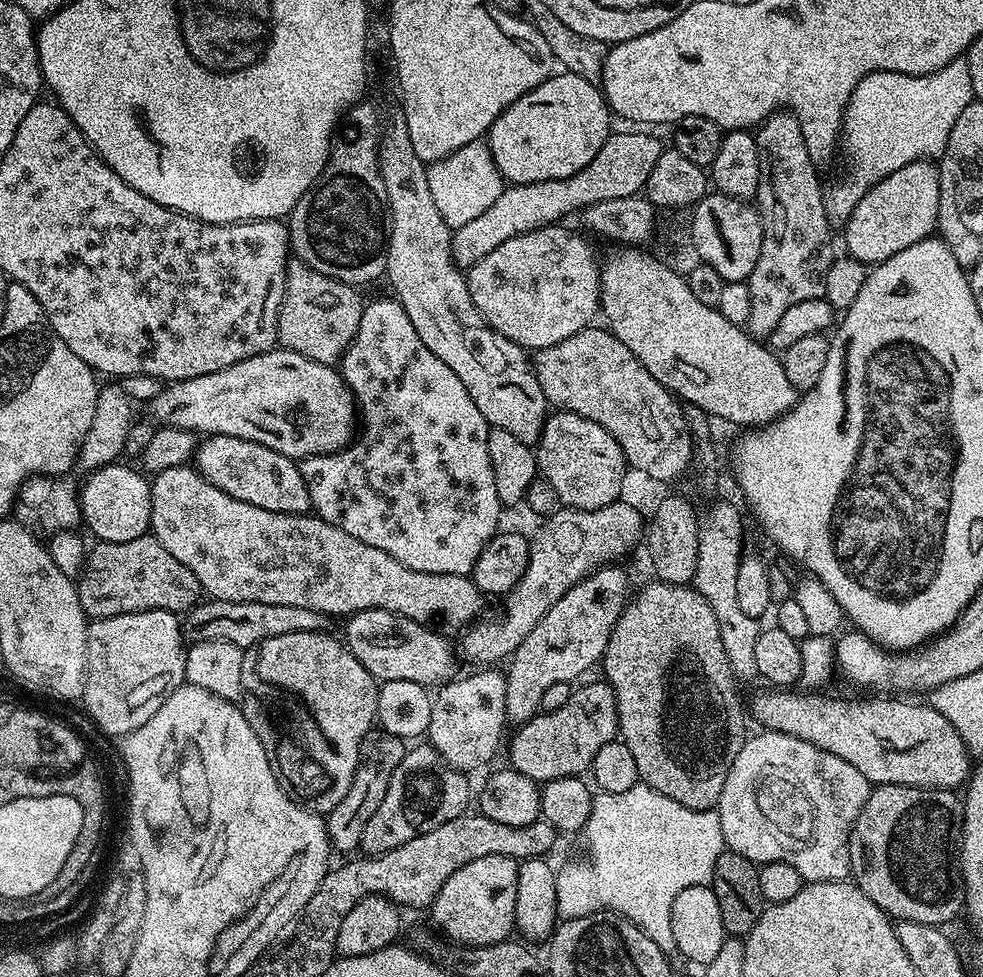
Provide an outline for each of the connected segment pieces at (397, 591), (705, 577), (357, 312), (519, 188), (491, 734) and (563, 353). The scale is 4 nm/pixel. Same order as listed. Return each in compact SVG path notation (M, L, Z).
M192 466L157 472L150 483L151 535L162 542L162 546L166 546L166 550L182 562L182 566L194 573L201 589L213 600L298 606L306 610L322 610L333 618L347 618L353 612L377 608L440 630L444 630L447 624L459 629L481 615L482 594L468 576L410 570L410 566L402 566L398 558L390 558L386 550L374 550L374 546L358 542L358 538L346 534L346 530L326 523L315 514L291 516L262 510L262 506L250 506L250 502L230 498L230 494L218 490L218 486L211 484Z
M716 504L708 513L703 513L700 521L700 533L698 534L698 566L696 567L696 578L694 587L696 591L710 602L710 610L714 610L714 618L718 618L718 630L722 633L722 650L726 650L726 658L732 667L732 673L737 678L750 678L756 676L756 667L754 666L754 646L758 642L762 631L760 620L748 618L742 614L741 607L737 601L737 575L740 561L746 555L744 549L744 524L740 521L740 512L732 504Z
M289 259L286 290L276 327L279 343L294 354L302 354L302 358L339 365L358 330L358 322L362 322L365 301L360 300L356 292L359 291L351 284L318 274L318 270L306 266L301 260Z
M632 130L636 132L616 132L609 135L608 141L598 150L598 154L578 174L565 180L547 180L546 182L530 182L529 184L513 184L505 187L502 194L490 206L490 210L482 210L478 218L466 222L466 226L455 229L452 234L452 258L461 269L473 268L486 254L491 254L502 242L510 242L510 238L518 238L518 234L530 234L539 228L551 228L559 225L563 216L579 213L580 209L594 202L606 202L610 198L626 198L643 193L644 184L650 178L650 170L654 170L662 151L660 140L651 136L648 130Z
M476 670L473 676L464 676L461 675L459 678L453 678L437 687L435 689L434 695L432 696L432 709L430 710L430 726L428 727L426 733L427 743L431 744L433 750L440 755L440 757L445 760L446 763L451 768L456 769L457 772L462 772L465 774L472 774L472 771L475 768L480 768L483 766L487 760L492 760L496 756L496 751L501 751L502 748L502 740L500 744L500 738L504 734L504 724L506 725L506 717L504 715L504 711L506 710L506 682L504 681L505 673L503 671L496 672L500 670Z
M596 327L584 328L554 346L535 349L538 386L553 409L573 412L605 427L622 448L627 467L673 482L694 460L685 409L607 327Z

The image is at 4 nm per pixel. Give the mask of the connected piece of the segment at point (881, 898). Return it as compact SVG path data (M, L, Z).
M875 785L848 839L851 879L893 921L948 926L965 907L963 891L952 893L952 879L958 876L956 859L962 829L964 809L955 791Z

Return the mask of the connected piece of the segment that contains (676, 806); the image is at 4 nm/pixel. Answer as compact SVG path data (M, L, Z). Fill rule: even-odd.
M641 782L622 794L597 791L592 798L592 813L584 827L582 839L588 843L588 857L559 865L556 873L557 913L564 920L573 920L601 910L611 910L642 929L664 956L675 957L676 943L670 922L674 898L678 898L686 886L708 884L718 858L726 851L717 812L695 812L682 806L682 802L674 802L674 798L666 798L666 794L658 794L658 790Z

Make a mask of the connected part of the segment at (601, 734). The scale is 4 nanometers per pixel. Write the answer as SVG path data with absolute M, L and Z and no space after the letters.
M597 678L593 684L581 683L569 696L569 700L552 711L541 711L531 716L525 724L515 729L512 741L507 741L507 763L518 774L526 774L526 778L537 782L562 778L563 776L580 776L587 773L594 762L594 754L606 746L606 742L617 739L618 721L616 718L616 695L611 684Z

